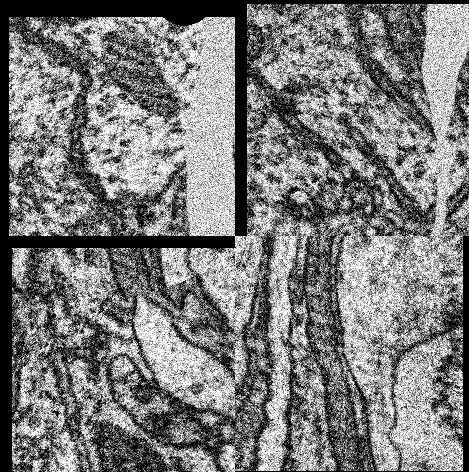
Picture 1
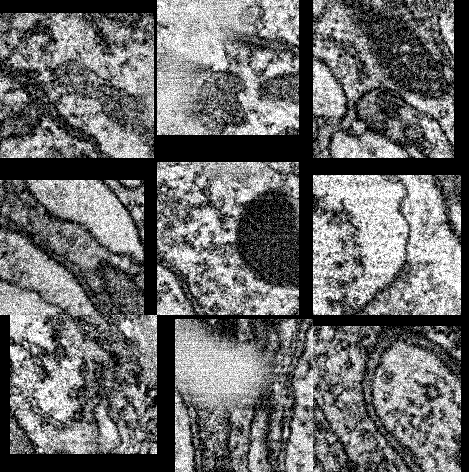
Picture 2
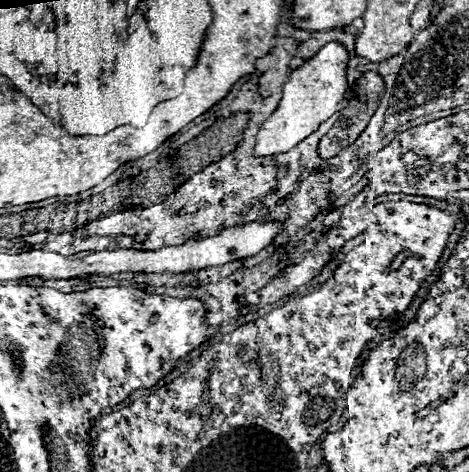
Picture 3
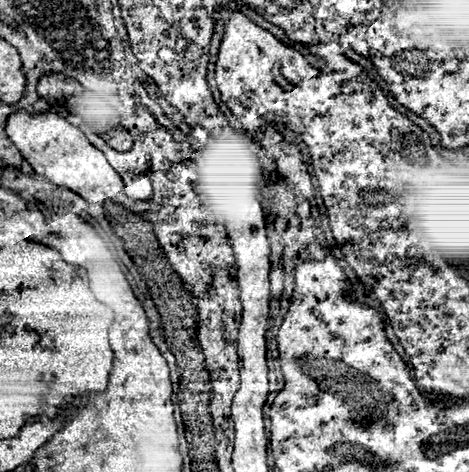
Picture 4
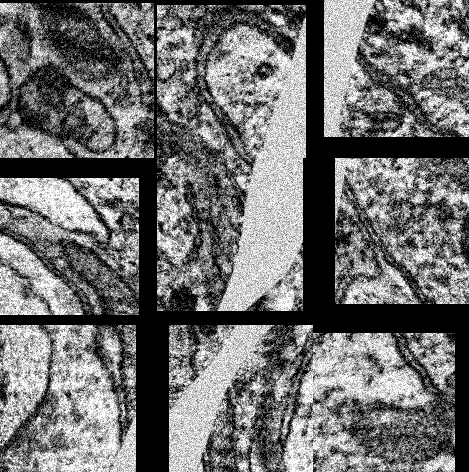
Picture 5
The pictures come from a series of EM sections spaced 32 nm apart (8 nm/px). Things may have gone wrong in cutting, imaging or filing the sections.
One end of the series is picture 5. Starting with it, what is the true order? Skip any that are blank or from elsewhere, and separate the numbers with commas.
5, 2, 1, 3, 4

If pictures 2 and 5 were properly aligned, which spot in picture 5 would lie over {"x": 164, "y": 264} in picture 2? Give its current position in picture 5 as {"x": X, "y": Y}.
{"x": 393, "y": 265}

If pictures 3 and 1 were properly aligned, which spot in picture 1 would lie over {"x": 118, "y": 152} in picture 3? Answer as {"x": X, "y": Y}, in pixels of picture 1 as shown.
{"x": 374, "y": 402}

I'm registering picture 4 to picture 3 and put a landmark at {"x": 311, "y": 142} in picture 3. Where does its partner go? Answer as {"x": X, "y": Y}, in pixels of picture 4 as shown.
{"x": 114, "y": 159}

